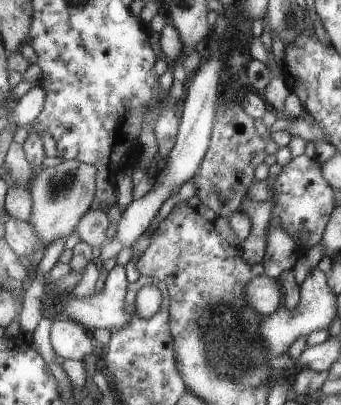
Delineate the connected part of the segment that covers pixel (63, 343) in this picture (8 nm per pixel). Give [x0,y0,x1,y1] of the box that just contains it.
[51,318,97,361]

